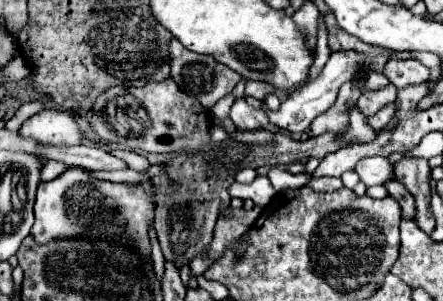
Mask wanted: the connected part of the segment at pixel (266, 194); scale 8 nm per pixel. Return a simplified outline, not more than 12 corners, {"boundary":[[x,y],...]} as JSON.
{"boundary":[[266,176],[250,184],[234,182],[229,194],[266,206],[276,192]]}

